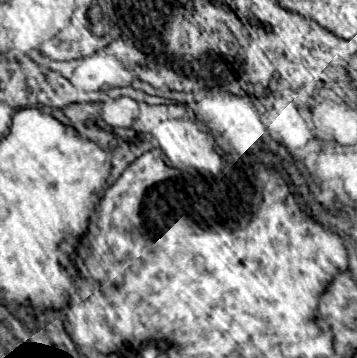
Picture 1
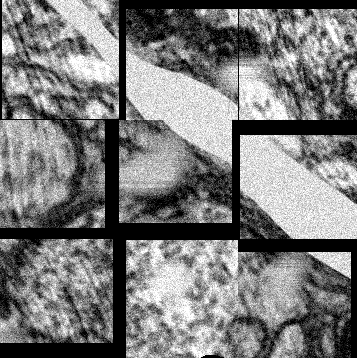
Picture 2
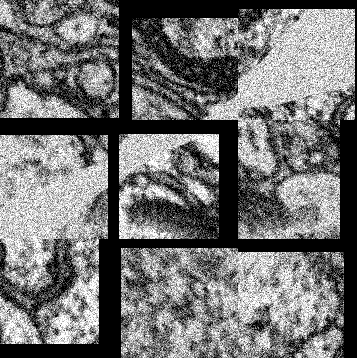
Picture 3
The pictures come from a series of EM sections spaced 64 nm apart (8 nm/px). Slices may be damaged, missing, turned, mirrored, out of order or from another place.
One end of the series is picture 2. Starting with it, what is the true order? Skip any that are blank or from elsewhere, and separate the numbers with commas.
2, 3, 1

